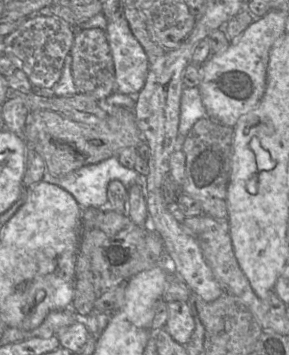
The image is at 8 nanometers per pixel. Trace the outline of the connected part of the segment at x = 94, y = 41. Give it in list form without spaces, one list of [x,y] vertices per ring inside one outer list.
[[[100,28],[76,29],[70,54],[73,80],[78,93],[90,95],[98,102],[104,102],[108,96],[117,91],[115,66],[106,31]]]

